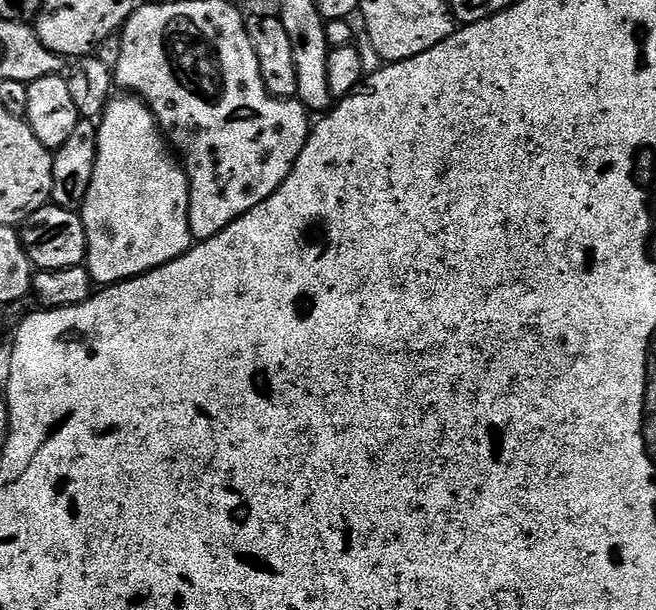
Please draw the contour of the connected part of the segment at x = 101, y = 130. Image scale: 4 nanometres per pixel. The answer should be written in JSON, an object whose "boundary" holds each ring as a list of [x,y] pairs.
{"boundary":[[[120,94],[120,97],[117,95],[110,99],[98,120],[98,158],[94,178],[90,182],[90,194],[86,194],[82,209],[88,239],[86,267],[93,281],[97,285],[107,286],[134,280],[177,260],[183,252],[193,247],[188,217],[189,195],[188,173],[174,155],[148,105],[131,94]]]}

